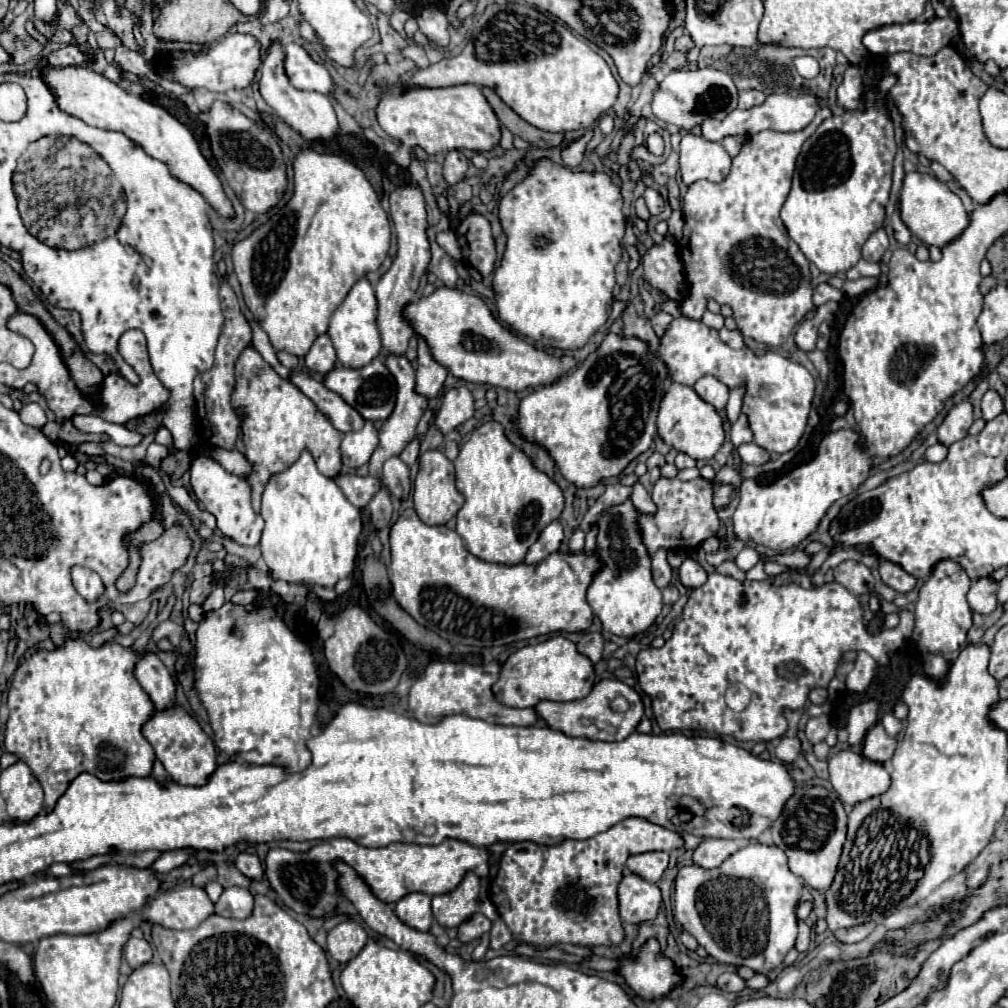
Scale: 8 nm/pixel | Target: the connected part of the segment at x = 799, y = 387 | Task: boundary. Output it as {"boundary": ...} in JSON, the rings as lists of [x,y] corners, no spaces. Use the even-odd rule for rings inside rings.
{"boundary":[[[683,315],[675,317],[663,333],[657,357],[665,363],[671,381],[689,387],[693,387],[695,381],[703,375],[713,375],[729,389],[745,385],[741,413],[747,415],[753,431],[753,441],[759,447],[767,449],[769,453],[781,455],[791,451],[799,443],[807,425],[807,415],[811,411],[811,399],[815,393],[815,379],[803,365],[775,351],[767,351],[763,355],[755,355],[749,347],[735,351],[719,339],[717,329],[711,329],[705,323],[687,319]]]}

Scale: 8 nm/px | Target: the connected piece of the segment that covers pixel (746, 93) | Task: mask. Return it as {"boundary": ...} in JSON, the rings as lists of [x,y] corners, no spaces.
{"boundary":[[[743,89],[739,91],[739,109],[751,109],[765,101],[765,93],[759,89]]]}

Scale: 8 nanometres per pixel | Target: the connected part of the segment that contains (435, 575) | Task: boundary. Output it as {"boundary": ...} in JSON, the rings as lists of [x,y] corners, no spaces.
{"boundary":[[[405,509],[389,531],[391,545],[391,587],[395,601],[423,627],[447,639],[449,643],[463,643],[475,647],[509,645],[513,641],[531,639],[549,633],[577,633],[591,627],[593,611],[585,607],[585,591],[593,573],[601,567],[599,557],[551,553],[537,565],[497,565],[471,555],[463,539],[447,525],[425,525],[415,509]]]}

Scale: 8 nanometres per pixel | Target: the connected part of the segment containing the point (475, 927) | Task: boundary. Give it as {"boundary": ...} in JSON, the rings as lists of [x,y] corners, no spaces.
{"boundary":[[[475,913],[471,919],[463,921],[457,929],[457,939],[461,943],[469,943],[473,939],[479,939],[485,931],[491,929],[491,921],[483,913]]]}

